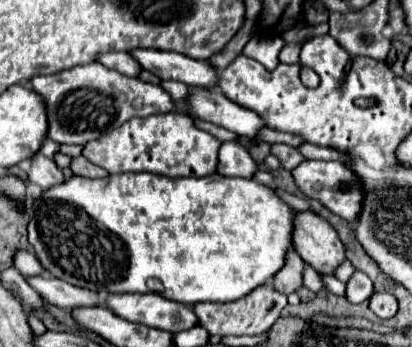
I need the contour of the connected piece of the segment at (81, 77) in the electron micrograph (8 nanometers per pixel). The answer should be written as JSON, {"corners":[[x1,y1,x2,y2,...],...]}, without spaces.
{"corners":[[99,63,71,67,67,71,59,71,59,75,39,75,31,79,31,89,43,97,47,111,51,101,51,115,47,117,47,137,51,137,57,143,85,145,107,133,107,129,111,131,113,127,121,127,125,121,133,117,149,117,155,113,169,113,175,109,173,99,159,85,121,75,119,71,107,69]]}

